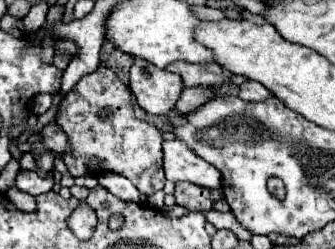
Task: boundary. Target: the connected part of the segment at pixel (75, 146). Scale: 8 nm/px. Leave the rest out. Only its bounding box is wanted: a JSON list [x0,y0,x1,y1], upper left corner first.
[56,66,164,196]

